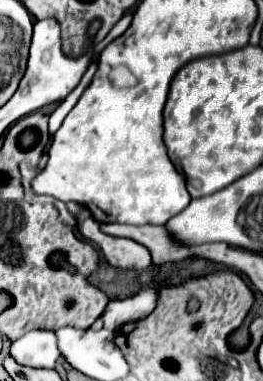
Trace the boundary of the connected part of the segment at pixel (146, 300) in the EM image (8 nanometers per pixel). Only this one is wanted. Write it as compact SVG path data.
M148 287L144 291L140 291L134 297L128 299L118 299L118 301L110 301L106 311L102 313L102 321L104 321L104 329L114 331L114 327L120 327L124 323L130 321L138 321L142 317L146 317L158 299L158 289Z

